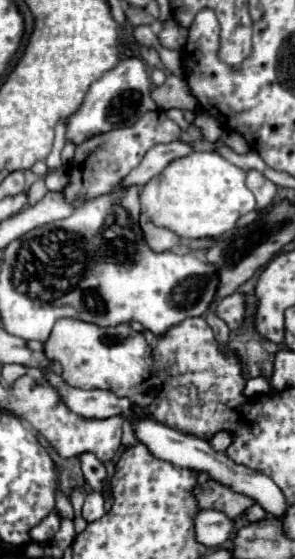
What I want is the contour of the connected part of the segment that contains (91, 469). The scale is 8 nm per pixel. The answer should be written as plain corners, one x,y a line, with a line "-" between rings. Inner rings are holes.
90,451
78,455
78,459
80,459
80,465
82,465
84,479
90,483
90,487
94,491
102,491
102,487
106,483
106,469
104,469
104,465

